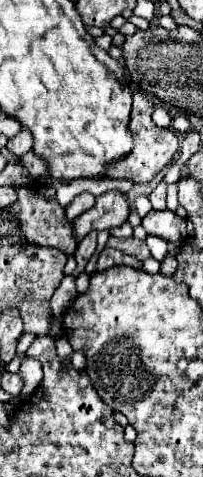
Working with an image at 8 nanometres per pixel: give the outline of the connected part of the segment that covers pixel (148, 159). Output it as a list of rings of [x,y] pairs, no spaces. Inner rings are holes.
[[[137,90],[133,94],[133,110],[131,110],[131,134],[135,146],[131,154],[127,154],[127,158],[119,158],[119,162],[115,162],[111,170],[107,170],[107,178],[129,178],[135,182],[149,182],[161,168],[165,168],[173,160],[175,152],[179,150],[179,138],[171,128],[155,126],[155,122],[151,120],[153,110],[155,104],[151,102],[151,98],[143,90]]]

